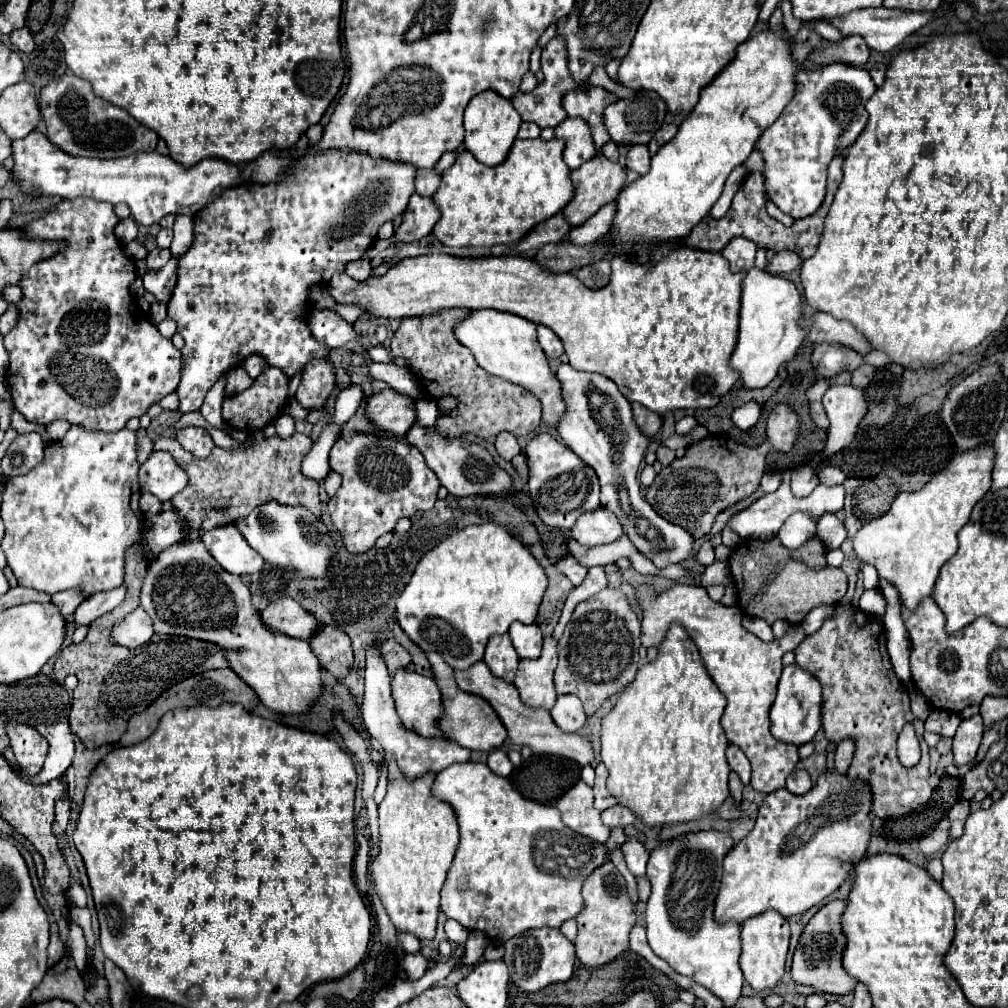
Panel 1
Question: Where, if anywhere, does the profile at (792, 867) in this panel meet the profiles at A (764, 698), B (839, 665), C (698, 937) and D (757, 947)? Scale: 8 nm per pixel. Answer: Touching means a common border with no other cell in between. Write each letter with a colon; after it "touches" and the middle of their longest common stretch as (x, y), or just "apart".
A: touches (775, 790)
B: touches (867, 786)
C: touches (717, 891)
D: touches (764, 912)

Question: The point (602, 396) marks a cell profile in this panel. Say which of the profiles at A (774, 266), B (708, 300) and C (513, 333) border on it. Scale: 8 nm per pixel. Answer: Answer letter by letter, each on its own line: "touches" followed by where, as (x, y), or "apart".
A: apart
B: touches (605, 376)
C: touches (564, 398)

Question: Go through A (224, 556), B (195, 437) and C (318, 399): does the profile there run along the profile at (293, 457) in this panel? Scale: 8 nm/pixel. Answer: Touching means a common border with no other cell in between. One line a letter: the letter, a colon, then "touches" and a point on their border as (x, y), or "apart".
A: touches (218, 526)
B: touches (190, 452)
C: apart

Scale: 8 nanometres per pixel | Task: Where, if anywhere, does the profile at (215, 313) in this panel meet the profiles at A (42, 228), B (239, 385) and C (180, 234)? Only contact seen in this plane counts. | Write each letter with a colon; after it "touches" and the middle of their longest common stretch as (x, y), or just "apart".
A: touches (180, 371)
B: touches (233, 367)
C: touches (192, 239)

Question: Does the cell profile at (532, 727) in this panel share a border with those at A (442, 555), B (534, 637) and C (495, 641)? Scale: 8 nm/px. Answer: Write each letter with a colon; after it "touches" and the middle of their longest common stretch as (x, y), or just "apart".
A: touches (469, 667)
B: apart
C: touches (495, 676)

